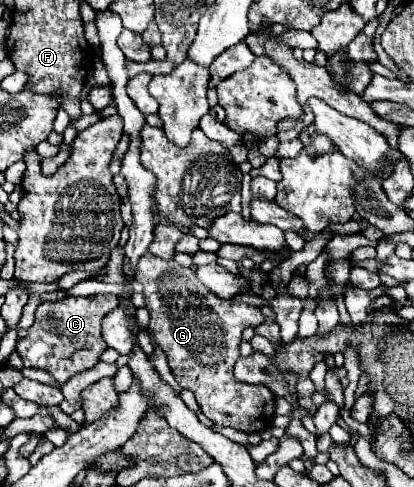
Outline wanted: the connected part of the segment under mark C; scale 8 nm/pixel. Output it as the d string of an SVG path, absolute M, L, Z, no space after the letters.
M117 295L69 297L57 303L41 303L35 311L35 323L29 335L19 343L25 367L49 371L57 381L67 381L75 373L87 371L99 363L107 345L101 339L101 319L117 307Z

